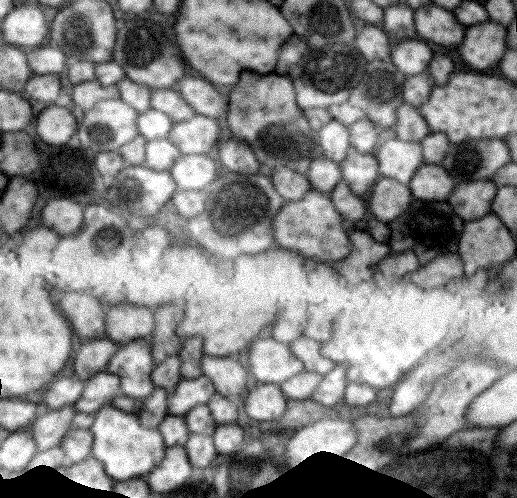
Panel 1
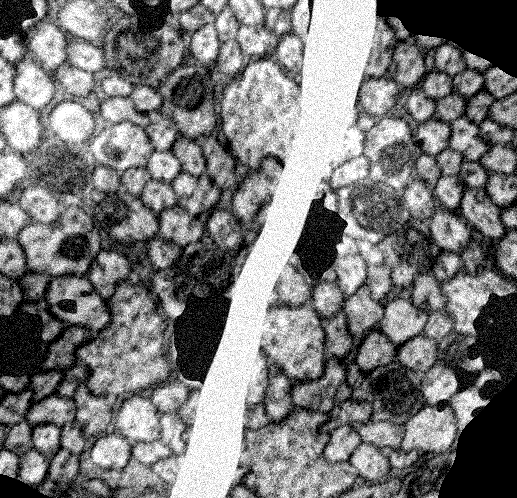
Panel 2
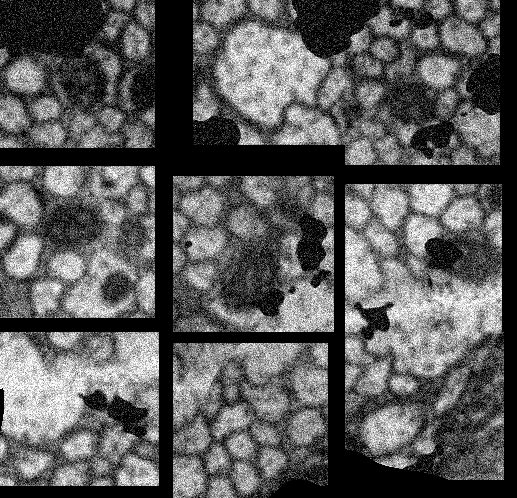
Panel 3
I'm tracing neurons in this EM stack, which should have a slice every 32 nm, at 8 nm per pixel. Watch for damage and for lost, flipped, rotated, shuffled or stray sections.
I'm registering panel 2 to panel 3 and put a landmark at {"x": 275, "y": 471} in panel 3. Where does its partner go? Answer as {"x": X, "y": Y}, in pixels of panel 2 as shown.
{"x": 62, "y": 475}

